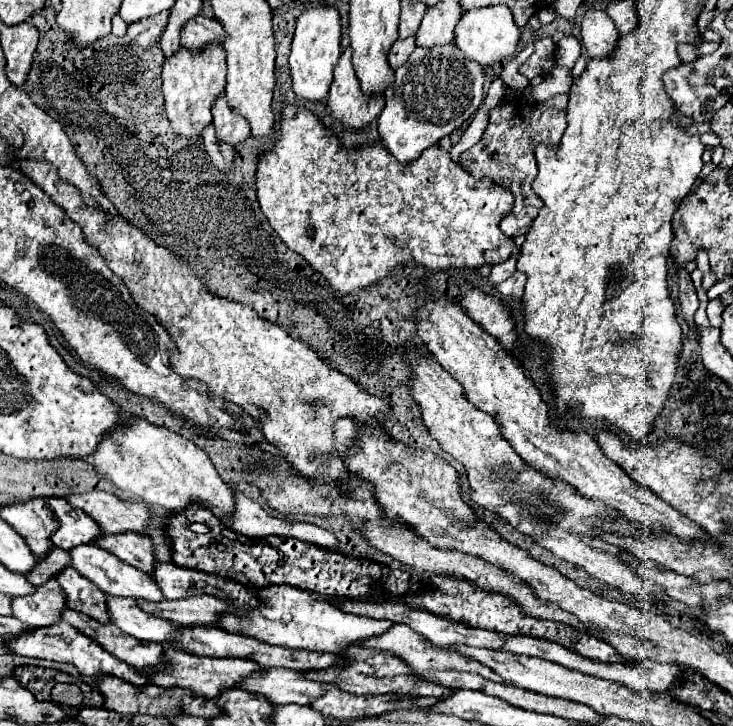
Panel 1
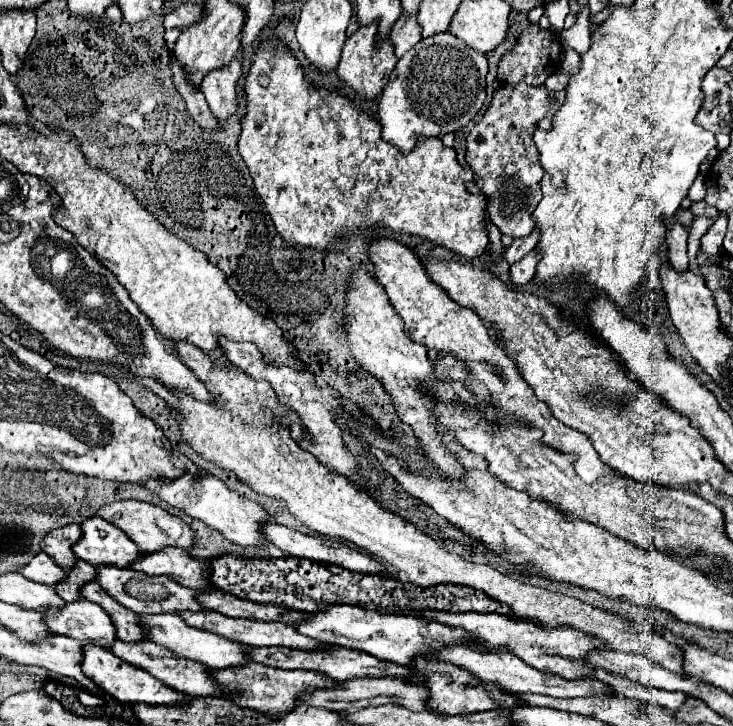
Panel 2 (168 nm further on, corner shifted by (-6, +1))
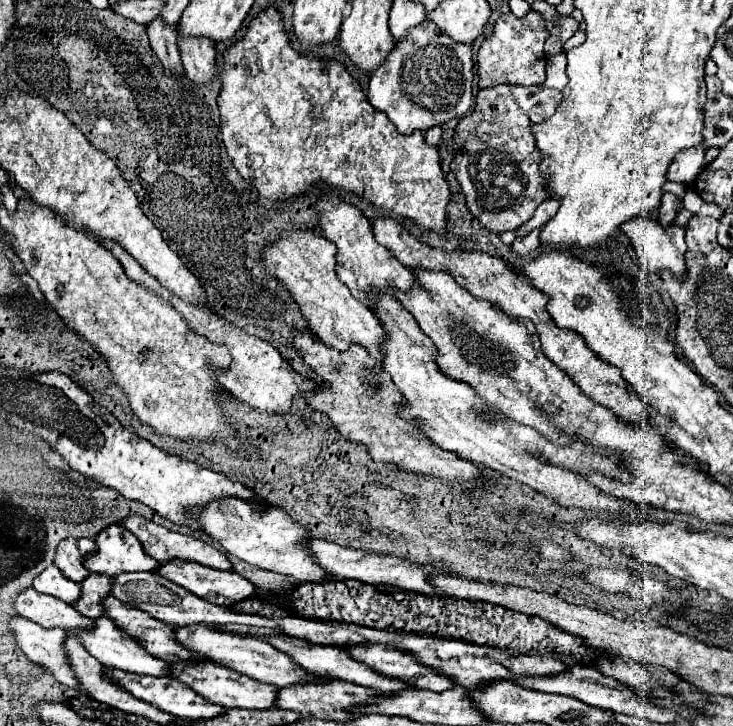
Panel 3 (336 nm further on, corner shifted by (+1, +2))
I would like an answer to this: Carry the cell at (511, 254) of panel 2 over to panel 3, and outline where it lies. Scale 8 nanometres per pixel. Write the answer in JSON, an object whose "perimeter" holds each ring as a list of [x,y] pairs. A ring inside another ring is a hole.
{"perimeter":[[[547,199],[547,201],[543,201],[543,203],[537,207],[535,215],[533,215],[525,225],[519,227],[519,237],[527,235],[529,231],[533,231],[533,229],[537,229],[537,227],[543,227],[549,219],[553,219],[553,215],[555,215],[557,209],[559,209],[559,199]]]}

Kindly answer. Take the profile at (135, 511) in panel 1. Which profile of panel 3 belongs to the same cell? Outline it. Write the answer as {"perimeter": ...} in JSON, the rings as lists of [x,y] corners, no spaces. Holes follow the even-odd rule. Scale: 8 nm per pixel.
{"perimeter":[[[131,515],[123,521],[123,527],[127,527],[143,545],[143,549],[153,557],[157,559],[159,563],[167,563],[167,561],[173,561],[173,559],[181,559],[181,561],[195,561],[199,565],[205,565],[205,567],[211,567],[211,569],[219,569],[219,571],[233,571],[233,565],[229,563],[227,555],[217,551],[215,547],[203,543],[201,539],[193,539],[189,535],[181,535],[181,533],[173,533],[165,527],[159,527],[147,519],[143,519],[141,515]]]}

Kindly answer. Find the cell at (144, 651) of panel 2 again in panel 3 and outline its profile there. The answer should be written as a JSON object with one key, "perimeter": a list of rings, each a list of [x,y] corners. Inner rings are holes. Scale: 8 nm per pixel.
{"perimeter":[[[173,663],[173,667],[175,671],[179,671],[175,679],[179,679],[181,683],[187,683],[189,687],[195,687],[195,691],[199,691],[199,695],[203,695],[211,703],[219,703],[227,709],[271,709],[275,707],[275,699],[279,693],[279,687],[275,685],[255,681],[247,675],[241,675],[217,663],[203,663],[203,667],[195,667],[195,663]]]}

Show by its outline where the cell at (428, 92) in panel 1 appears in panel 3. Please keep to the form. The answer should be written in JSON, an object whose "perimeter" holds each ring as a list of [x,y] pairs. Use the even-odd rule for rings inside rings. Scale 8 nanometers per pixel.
{"perimeter":[[[423,21],[417,27],[413,27],[403,39],[399,39],[385,57],[385,61],[369,75],[367,101],[375,109],[383,111],[401,133],[413,133],[417,129],[425,131],[433,125],[443,125],[449,119],[459,119],[469,111],[469,107],[473,105],[471,81],[473,81],[471,47],[453,41],[447,33],[435,27],[435,23]]]}

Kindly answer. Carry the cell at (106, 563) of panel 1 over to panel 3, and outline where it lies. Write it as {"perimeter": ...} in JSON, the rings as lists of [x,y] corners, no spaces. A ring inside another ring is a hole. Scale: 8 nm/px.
{"perimeter":[[[135,573],[135,575],[119,575],[115,577],[115,585],[113,585],[113,597],[119,597],[123,603],[131,603],[135,607],[139,607],[141,611],[147,611],[151,617],[163,621],[163,623],[171,623],[175,627],[187,627],[187,625],[229,625],[229,623],[237,623],[237,625],[253,625],[253,627],[269,627],[273,631],[281,633],[281,627],[265,617],[259,615],[249,615],[249,613],[239,613],[227,607],[215,607],[203,599],[199,599],[197,595],[191,595],[189,591],[183,591],[183,587],[163,579],[159,573]]]}

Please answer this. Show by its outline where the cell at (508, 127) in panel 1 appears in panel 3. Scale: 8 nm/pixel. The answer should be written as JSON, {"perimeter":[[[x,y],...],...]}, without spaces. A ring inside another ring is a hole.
{"perimeter":[[[497,85],[497,87],[481,89],[475,95],[473,109],[459,119],[453,135],[451,169],[461,185],[469,211],[473,213],[475,219],[479,219],[479,223],[485,229],[493,233],[505,233],[521,227],[525,221],[531,219],[537,205],[549,197],[545,191],[547,179],[539,171],[539,163],[543,161],[543,155],[535,145],[531,127],[535,123],[543,123],[545,119],[549,119],[555,113],[559,103],[561,103],[561,91],[549,89],[545,85],[531,85],[531,87]]]}

